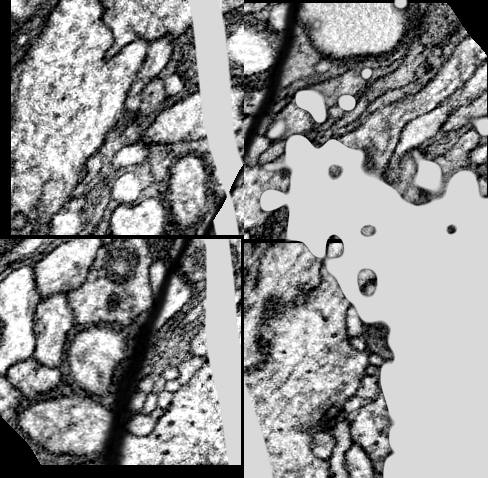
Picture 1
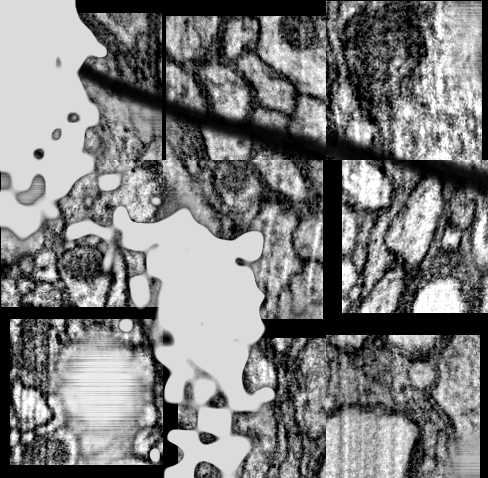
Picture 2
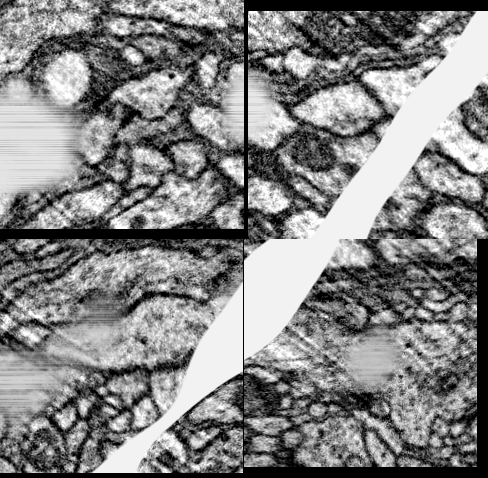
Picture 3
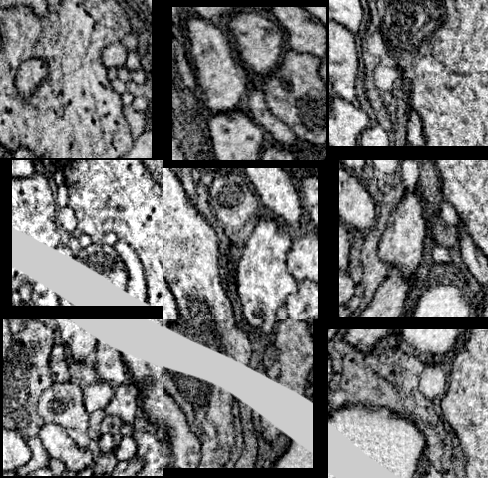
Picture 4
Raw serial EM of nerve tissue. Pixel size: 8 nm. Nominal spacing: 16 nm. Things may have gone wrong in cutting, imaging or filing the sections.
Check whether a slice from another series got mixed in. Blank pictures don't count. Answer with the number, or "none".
none

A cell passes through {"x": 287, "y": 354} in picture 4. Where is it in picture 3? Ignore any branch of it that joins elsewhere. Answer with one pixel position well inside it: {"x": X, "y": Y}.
{"x": 89, "y": 204}

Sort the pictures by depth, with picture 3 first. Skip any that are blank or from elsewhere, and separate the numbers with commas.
3, 1, 2, 4

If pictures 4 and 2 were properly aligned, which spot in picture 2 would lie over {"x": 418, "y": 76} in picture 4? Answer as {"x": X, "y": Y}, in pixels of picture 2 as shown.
{"x": 400, "y": 125}

